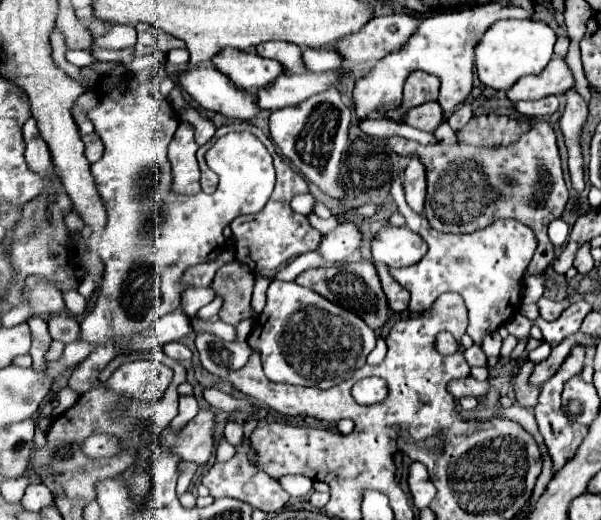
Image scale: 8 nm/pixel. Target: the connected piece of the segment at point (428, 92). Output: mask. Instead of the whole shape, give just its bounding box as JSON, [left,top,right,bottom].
[368,70,440,124]

